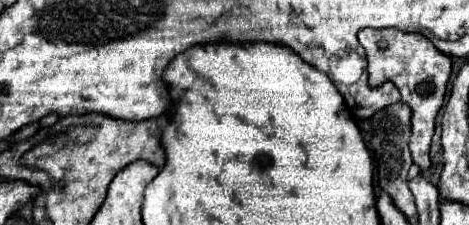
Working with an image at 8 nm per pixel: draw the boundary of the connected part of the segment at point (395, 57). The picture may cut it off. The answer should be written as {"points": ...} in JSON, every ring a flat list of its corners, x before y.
{"points":[[364,28,358,32,358,40,366,50,366,60,368,60,368,74,370,74,370,82,376,86,380,82,394,82,396,88,402,94,402,100,406,104,410,104,412,108,412,138,410,138,410,150,412,150,412,160,414,164,420,166,420,170,428,170,430,168,430,142,434,136,434,120,436,114,444,102,444,94,446,94,446,84,450,80,452,74,452,62,446,54,442,54,424,34,416,34,416,32,402,32,396,28]]}

